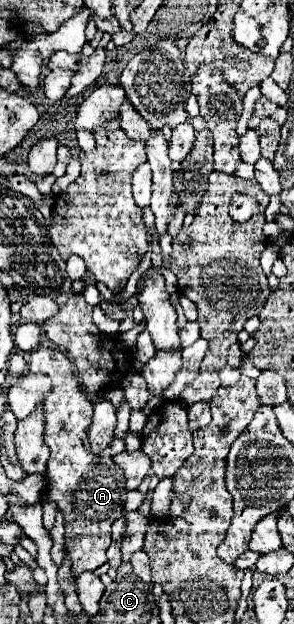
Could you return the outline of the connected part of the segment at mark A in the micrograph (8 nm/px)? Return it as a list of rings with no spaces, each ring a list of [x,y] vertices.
[[[39,346],[31,358],[29,358],[29,370],[43,372],[51,378],[51,394],[45,398],[45,444],[51,448],[51,456],[47,462],[47,494],[43,496],[43,502],[55,502],[59,512],[65,520],[65,534],[67,534],[67,554],[73,562],[73,576],[79,576],[85,570],[95,570],[101,564],[107,562],[105,550],[111,544],[111,526],[117,518],[123,516],[123,504],[125,504],[125,476],[123,470],[117,468],[111,456],[99,456],[93,454],[89,448],[87,430],[93,420],[93,402],[81,392],[79,382],[73,374],[73,364],[67,360],[67,356],[55,348]]]

